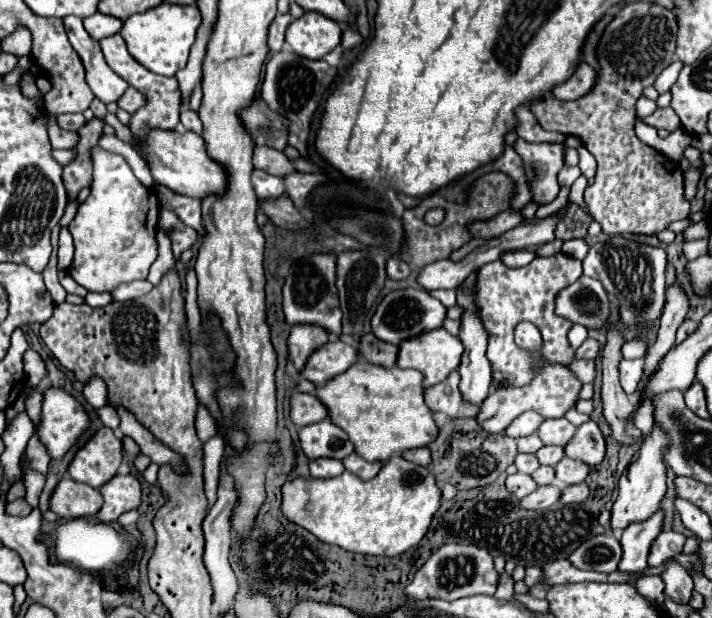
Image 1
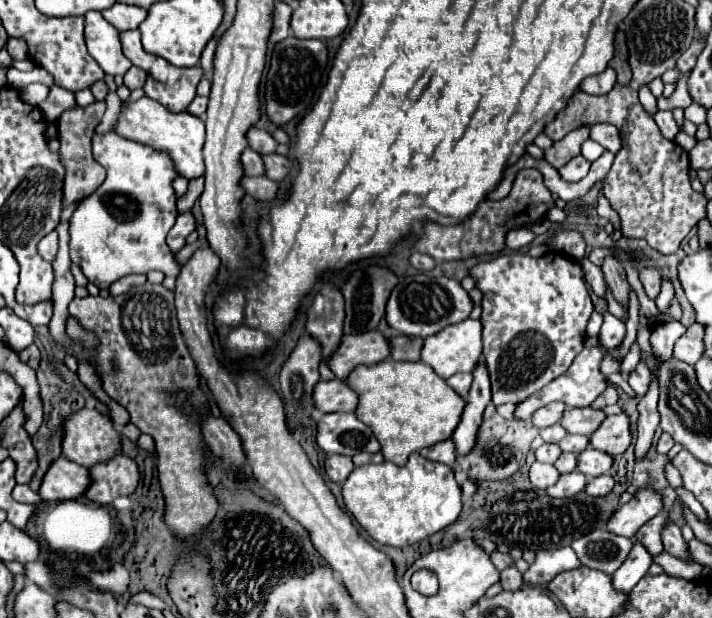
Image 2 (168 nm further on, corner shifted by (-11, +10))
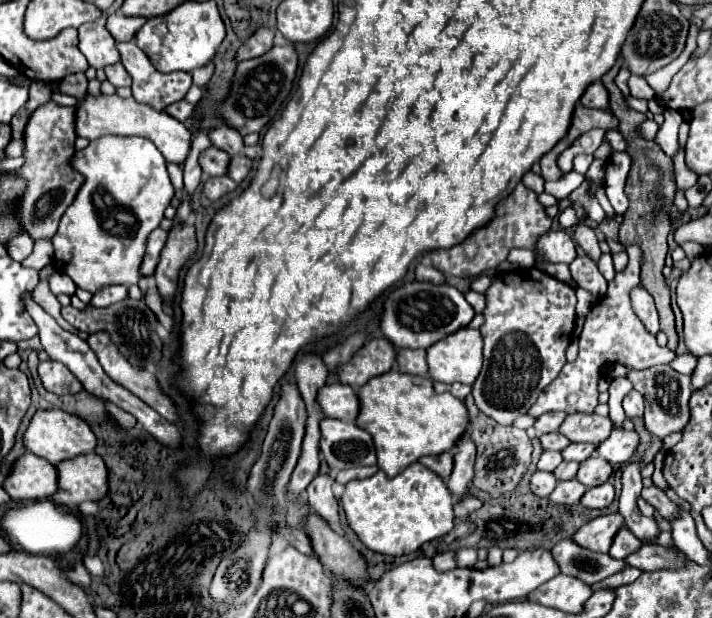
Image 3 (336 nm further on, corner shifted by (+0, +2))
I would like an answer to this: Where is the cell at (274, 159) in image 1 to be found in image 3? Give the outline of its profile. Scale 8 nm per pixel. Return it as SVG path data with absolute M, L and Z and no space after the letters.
M212 126L212 128L208 128L208 138L210 138L212 146L228 152L230 156L240 154L242 146L244 146L240 132L236 132L234 128L228 128L228 126Z

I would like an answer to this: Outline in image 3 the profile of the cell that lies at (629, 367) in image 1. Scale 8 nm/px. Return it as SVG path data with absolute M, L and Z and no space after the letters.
M632 390L632 392L626 394L622 406L624 406L624 412L626 412L628 418L636 418L636 416L642 416L644 414L644 398L636 390Z

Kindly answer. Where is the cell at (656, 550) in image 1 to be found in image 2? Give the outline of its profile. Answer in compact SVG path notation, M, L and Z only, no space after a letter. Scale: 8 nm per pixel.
M657 514L655 518L651 518L647 524L643 524L639 530L637 530L637 540L641 540L645 544L645 548L653 554L653 556L659 556L663 552L663 540L661 540L661 532L663 528L671 524L671 520L667 518L667 514Z

